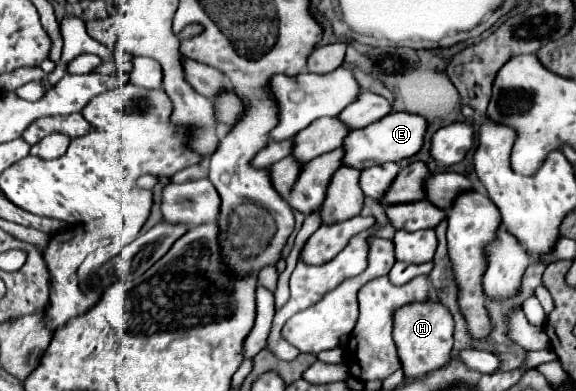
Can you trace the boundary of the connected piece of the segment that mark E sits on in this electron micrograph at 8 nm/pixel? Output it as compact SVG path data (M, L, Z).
M390 112L386 114L386 118L380 118L378 122L372 122L366 128L350 130L350 132L352 134L346 136L346 142L342 142L342 150L344 150L342 164L354 166L356 170L364 170L384 162L398 162L402 158L414 156L422 148L426 120L422 116L408 114L408 112Z

